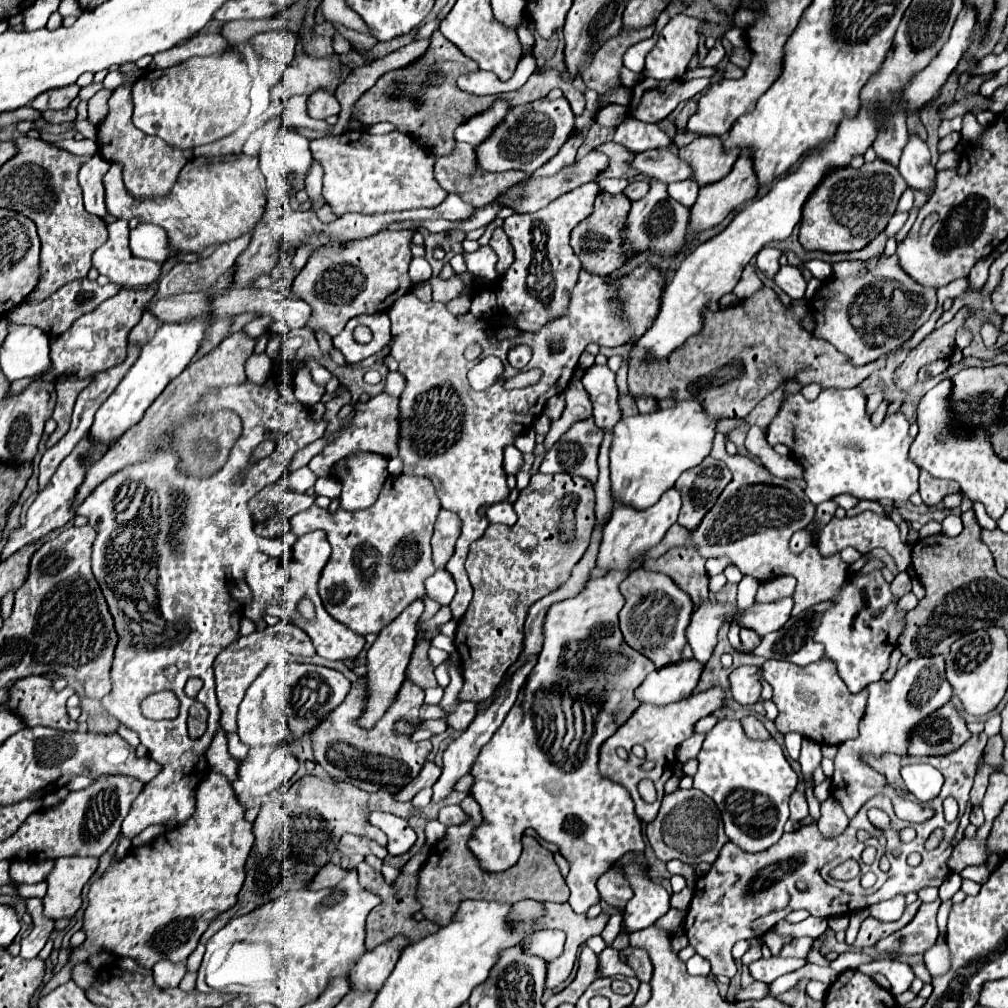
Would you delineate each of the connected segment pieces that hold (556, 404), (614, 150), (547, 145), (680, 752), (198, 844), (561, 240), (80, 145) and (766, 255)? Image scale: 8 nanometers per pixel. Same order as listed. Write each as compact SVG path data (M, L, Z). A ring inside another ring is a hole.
M560 393L560 395L554 395L554 397L546 403L544 413L548 415L550 421L558 421L558 417L560 417L562 411L564 411L564 407L566 407L566 399L564 399L564 393Z
M608 141L608 143L598 145L596 151L608 155L608 159L610 159L610 161L608 161L608 167L606 167L604 171L600 171L596 179L606 179L606 177L632 179L634 175L638 175L638 171L628 165L628 163L634 159L634 155L632 155L626 147L622 147L622 145L614 143L614 141Z
M538 99L534 103L514 107L508 113L506 121L492 133L492 137L476 147L480 165L482 169L492 173L508 169L534 173L540 165L544 165L558 153L558 149L570 137L570 129L574 129L574 113L568 99L556 99L556 101Z
M693 733L693 735L683 741L676 750L676 759L680 763L685 763L689 759L696 758L705 739L704 735Z
M210 771L196 789L196 813L194 817L190 817L190 821L186 821L186 825L162 833L150 845L132 849L120 863L110 865L110 869L90 885L88 907L84 911L82 925L88 937L80 947L72 949L68 963L38 992L39 998L54 987L70 981L72 969L78 963L86 963L90 955L102 951L112 951L118 957L130 957L144 969L152 969L162 959L168 959L172 963L186 963L188 955L196 949L202 933L208 929L212 919L216 919L220 913L228 911L236 903L238 891L244 883L244 863L252 843L252 823L244 819L244 807L236 801L230 781L224 775Z
M592 181L560 195L540 211L524 215L516 213L504 219L502 227L514 247L514 263L500 281L496 297L500 311L504 309L504 313L514 321L514 325L522 327L522 331L540 331L542 325L566 315L570 307L570 291L576 287L582 267L568 243L570 233L578 221L590 215L598 191L598 183Z
M60 139L60 141L54 141L54 145L62 147L62 149L68 149L70 153L74 155L88 155L88 157L94 157L96 151L98 151L98 145L96 141L92 139L82 139L82 141L76 141L76 139Z
M764 249L764 251L760 251L760 253L756 255L756 259L758 259L758 269L760 269L768 279L772 279L774 271L780 269L780 265L778 265L780 255L782 255L782 251L778 251L778 249Z

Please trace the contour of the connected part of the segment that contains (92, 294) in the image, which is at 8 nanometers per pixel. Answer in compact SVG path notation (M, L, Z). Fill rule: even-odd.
M84 277L84 279L78 279L78 281L74 281L74 283L66 283L66 285L60 287L54 295L50 295L46 301L42 301L42 303L38 303L38 305L26 305L26 303L18 305L18 309L14 309L14 311L8 313L8 319L10 319L10 321L20 321L20 323L26 323L26 325L36 325L36 327L40 327L42 331L46 331L48 335L60 335L60 333L64 333L66 329L70 329L70 325L72 325L78 317L94 311L100 303L104 303L104 301L110 299L114 293L118 293L118 289L120 289L120 285L116 285L116 283L98 285L96 281L90 281L88 277Z

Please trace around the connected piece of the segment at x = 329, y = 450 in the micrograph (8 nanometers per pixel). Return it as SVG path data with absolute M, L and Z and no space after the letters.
M380 393L380 395L372 397L368 403L358 403L356 405L356 417L346 427L346 431L334 431L334 433L328 433L328 437L330 437L328 447L308 463L308 467L314 471L316 477L328 477L330 465L334 465L334 461L346 457L348 453L370 451L370 453L384 455L386 459L396 457L396 451L398 451L396 449L396 441L398 441L398 399L390 397L386 393Z

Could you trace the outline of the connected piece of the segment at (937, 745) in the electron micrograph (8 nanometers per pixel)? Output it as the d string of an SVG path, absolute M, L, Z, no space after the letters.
M946 703L938 713L932 713L914 729L914 739L910 739L910 755L948 755L960 745L964 745L972 733L968 731L956 709Z

